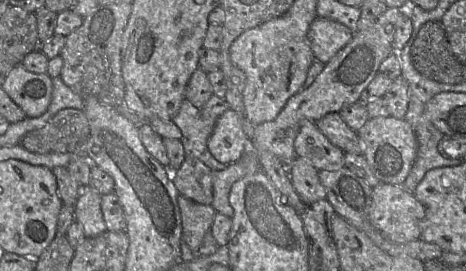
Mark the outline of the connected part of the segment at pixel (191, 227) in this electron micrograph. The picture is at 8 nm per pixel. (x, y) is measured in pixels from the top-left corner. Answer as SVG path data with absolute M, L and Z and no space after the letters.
M183 196L178 197L182 221L182 241L197 254L215 216L211 206L201 205Z

